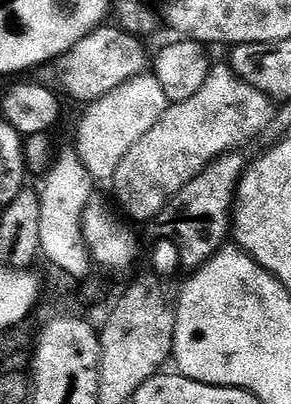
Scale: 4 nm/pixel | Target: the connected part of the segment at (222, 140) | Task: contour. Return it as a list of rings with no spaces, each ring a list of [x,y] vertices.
[[[227,63],[209,67],[206,82],[196,94],[185,100],[173,103],[155,122],[154,126],[126,154],[122,164],[112,176],[110,187],[116,195],[119,211],[129,221],[155,221],[165,206],[172,201],[202,170],[222,156],[235,153],[243,144],[248,144],[272,120],[273,101],[266,94],[254,90],[245,80],[240,79]]]

